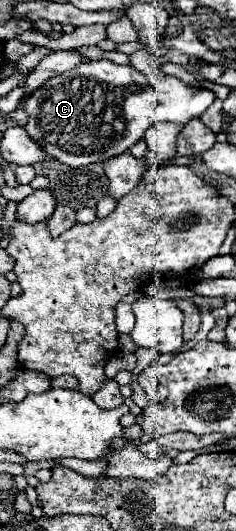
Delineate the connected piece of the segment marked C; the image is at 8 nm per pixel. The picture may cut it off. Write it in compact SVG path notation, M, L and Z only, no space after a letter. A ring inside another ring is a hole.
M99 59L51 77L51 81L27 95L21 105L29 113L27 135L49 157L71 167L83 167L129 151L159 121L185 125L189 119L201 117L215 99L213 91L187 85L173 75L165 77L165 89L157 89L141 71Z

